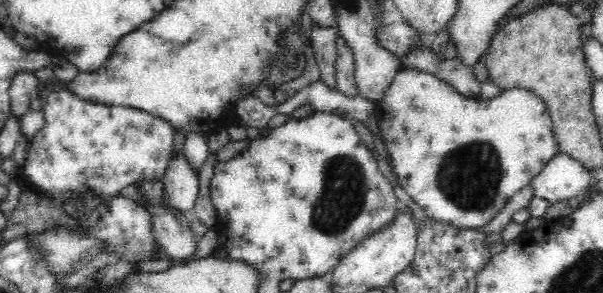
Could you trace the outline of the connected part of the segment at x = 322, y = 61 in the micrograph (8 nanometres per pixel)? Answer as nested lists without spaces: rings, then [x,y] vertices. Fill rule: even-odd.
[[[314,24],[311,30],[311,48],[320,70],[319,81],[326,87],[337,90],[337,78],[335,64],[337,61],[336,54],[336,36],[339,32],[334,28],[322,28]]]

